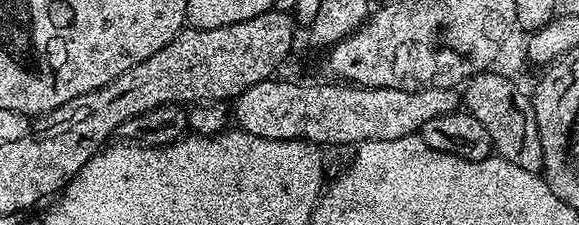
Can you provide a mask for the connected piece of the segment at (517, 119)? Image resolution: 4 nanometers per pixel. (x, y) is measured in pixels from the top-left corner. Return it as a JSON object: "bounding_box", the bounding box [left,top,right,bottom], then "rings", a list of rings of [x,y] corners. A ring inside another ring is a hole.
{"bounding_box":[463,70,544,173],"rings":[[[488,70],[471,77],[463,88],[463,104],[489,132],[496,155],[513,162],[523,170],[540,173],[544,164],[541,153],[540,132],[537,130],[536,114],[531,96],[519,90],[509,79]]]}

